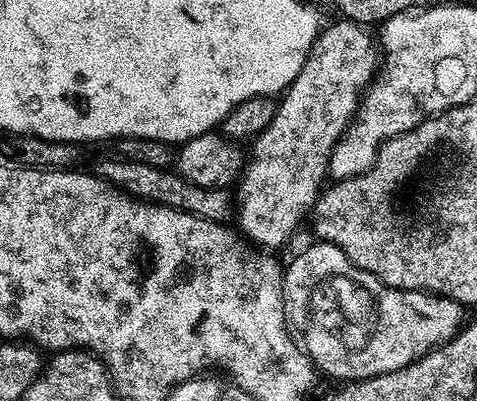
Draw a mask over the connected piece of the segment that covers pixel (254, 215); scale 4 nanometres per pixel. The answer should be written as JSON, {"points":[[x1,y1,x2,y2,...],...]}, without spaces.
{"points":[[345,17,337,21,323,26,302,72,281,96,272,121,253,140,254,148,250,155,248,151,236,183,238,227,262,247,284,246,302,218,313,212,324,190,322,178,327,178,334,146,346,134,364,92,380,70,380,47,370,40,369,30]]}

